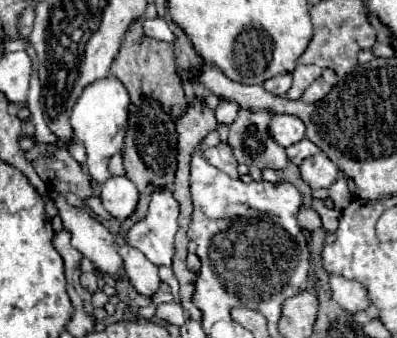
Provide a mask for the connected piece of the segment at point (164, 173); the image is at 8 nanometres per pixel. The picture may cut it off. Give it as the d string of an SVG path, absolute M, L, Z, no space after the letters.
M133 21L127 37L121 43L119 55L113 61L111 73L121 79L125 85L131 107L129 109L129 127L125 135L125 173L139 189L139 205L131 215L131 221L139 221L147 215L149 195L153 191L161 191L161 187L169 187L177 169L177 133L175 121L185 113L187 101L181 85L181 77L177 75L175 55L169 43L143 37L141 21Z

